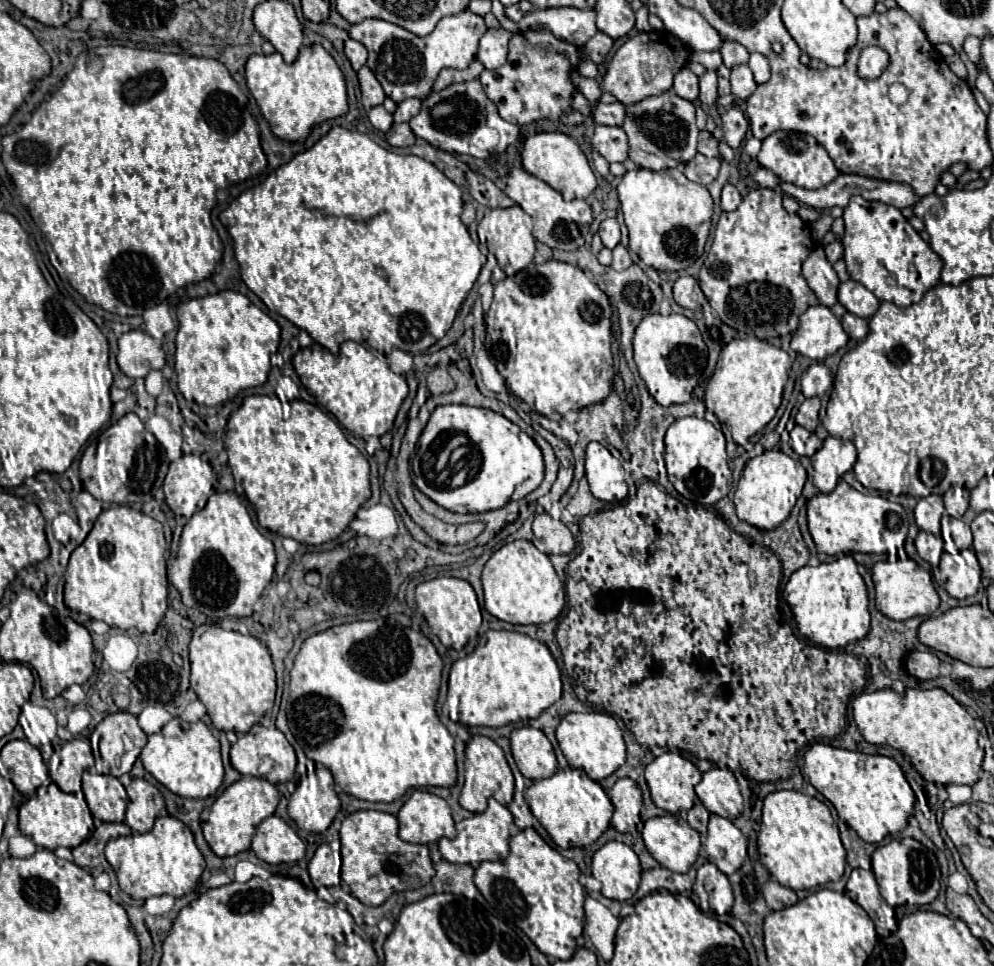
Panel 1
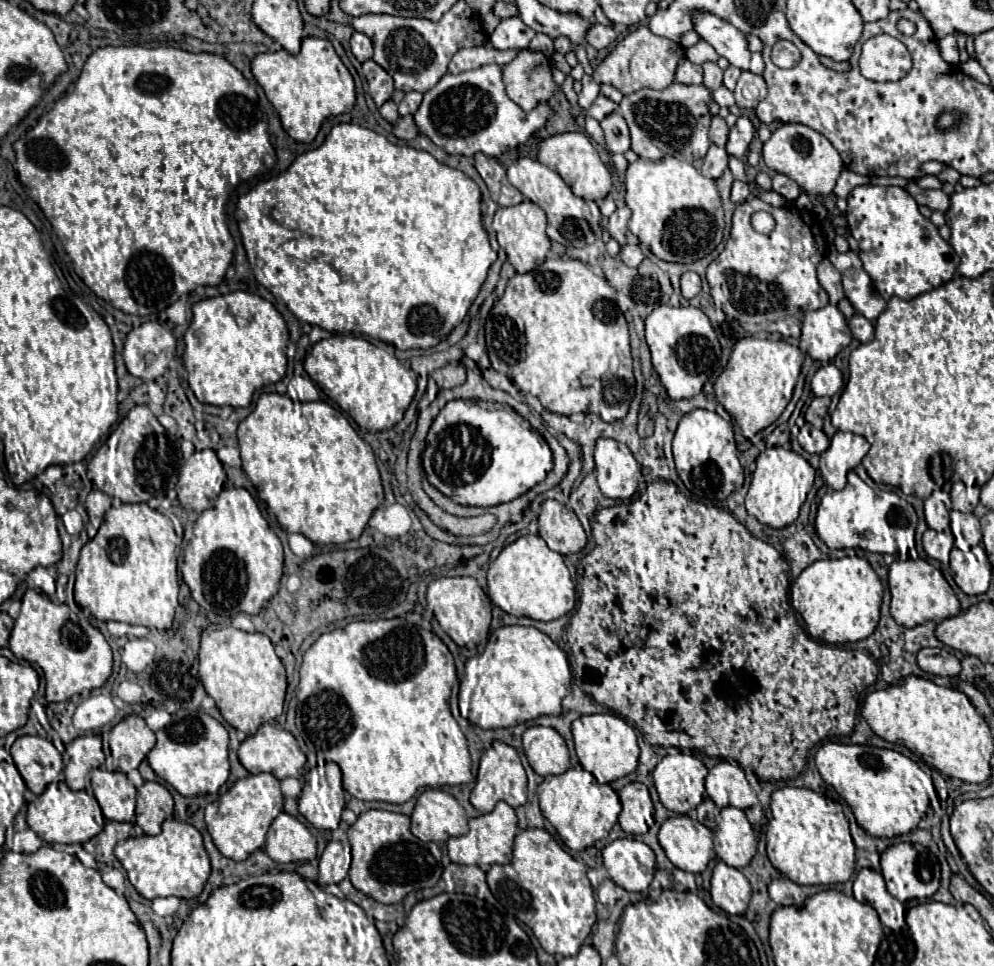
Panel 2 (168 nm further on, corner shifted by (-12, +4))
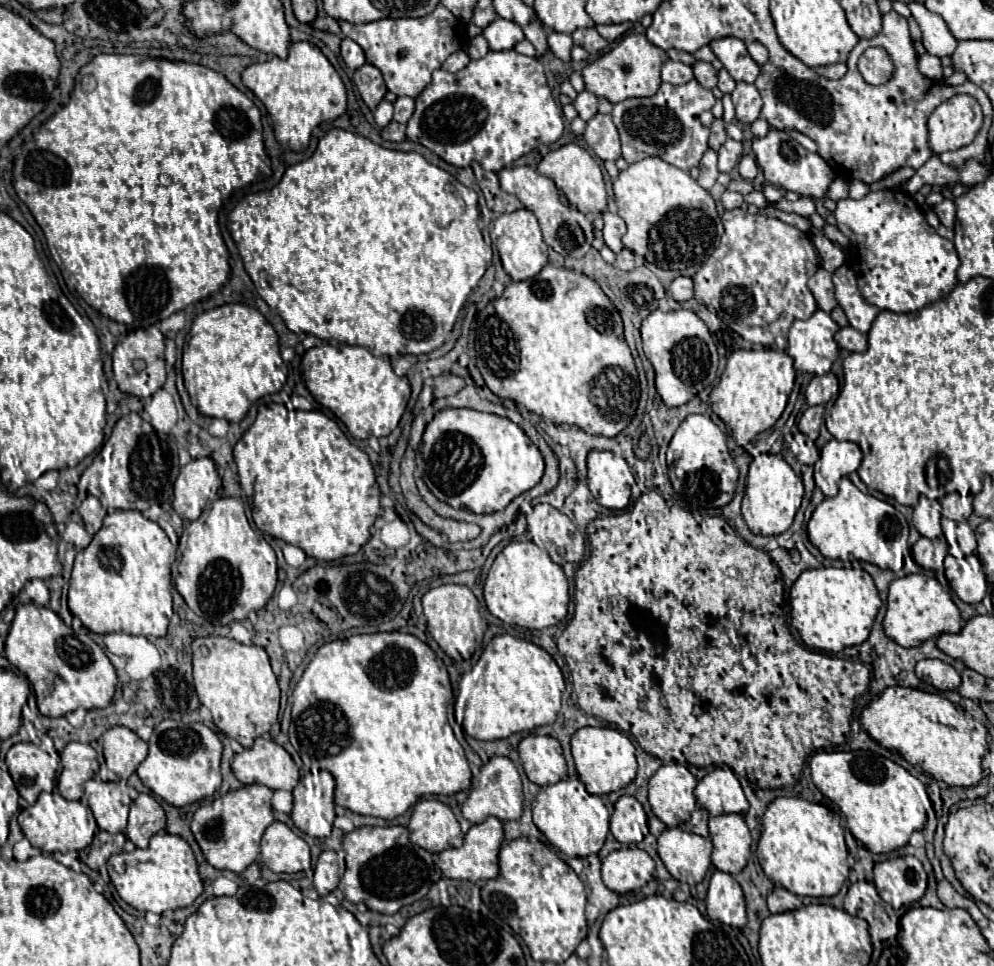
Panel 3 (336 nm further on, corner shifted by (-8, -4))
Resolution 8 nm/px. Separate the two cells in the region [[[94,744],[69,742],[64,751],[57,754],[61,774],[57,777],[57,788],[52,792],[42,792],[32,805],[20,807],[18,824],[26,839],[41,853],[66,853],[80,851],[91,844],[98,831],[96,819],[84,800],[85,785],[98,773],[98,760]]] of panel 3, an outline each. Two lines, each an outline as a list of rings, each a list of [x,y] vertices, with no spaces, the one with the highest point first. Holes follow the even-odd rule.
[[[69,742],[64,751],[57,754],[61,774],[57,777],[56,790],[62,798],[70,801],[82,801],[85,785],[98,773],[98,760],[94,744]]]
[[[57,790],[42,792],[34,804],[20,807],[17,815],[26,839],[34,848],[47,855],[80,851],[91,844],[98,831],[96,819],[86,802],[66,800]]]

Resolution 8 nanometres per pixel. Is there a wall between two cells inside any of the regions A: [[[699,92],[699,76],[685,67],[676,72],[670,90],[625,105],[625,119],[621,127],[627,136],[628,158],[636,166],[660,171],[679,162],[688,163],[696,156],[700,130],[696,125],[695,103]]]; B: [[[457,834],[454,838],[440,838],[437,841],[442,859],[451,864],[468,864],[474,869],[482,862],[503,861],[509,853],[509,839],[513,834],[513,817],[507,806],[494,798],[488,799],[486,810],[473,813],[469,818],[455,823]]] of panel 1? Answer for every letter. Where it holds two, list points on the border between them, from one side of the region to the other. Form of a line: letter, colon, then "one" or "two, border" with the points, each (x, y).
A: two, border (671, 88), (677, 95), (694, 103)
B: one

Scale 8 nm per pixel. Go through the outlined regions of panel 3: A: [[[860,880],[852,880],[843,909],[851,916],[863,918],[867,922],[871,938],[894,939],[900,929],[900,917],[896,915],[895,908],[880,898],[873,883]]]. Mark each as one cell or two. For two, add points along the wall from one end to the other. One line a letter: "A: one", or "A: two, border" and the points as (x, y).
A: one

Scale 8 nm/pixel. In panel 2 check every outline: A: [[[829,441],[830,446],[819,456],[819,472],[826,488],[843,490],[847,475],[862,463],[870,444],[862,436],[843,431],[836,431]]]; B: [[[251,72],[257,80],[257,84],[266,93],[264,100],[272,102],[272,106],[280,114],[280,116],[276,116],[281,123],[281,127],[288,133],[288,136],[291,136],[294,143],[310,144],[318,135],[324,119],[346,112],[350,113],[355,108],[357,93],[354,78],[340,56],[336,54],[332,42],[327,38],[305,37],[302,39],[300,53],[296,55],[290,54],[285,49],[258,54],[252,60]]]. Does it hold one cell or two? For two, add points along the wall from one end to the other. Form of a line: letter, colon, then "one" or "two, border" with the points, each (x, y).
A: one
B: one

